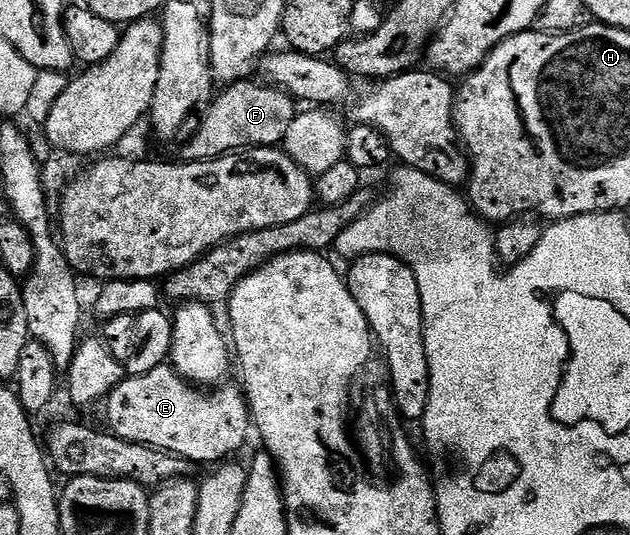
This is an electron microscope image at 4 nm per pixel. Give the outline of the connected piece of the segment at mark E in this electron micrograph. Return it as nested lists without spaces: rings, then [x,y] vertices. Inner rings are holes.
[[[171,365],[150,369],[150,373],[145,375],[128,375],[108,394],[103,404],[107,430],[126,441],[134,441],[159,451],[169,451],[172,455],[188,459],[193,465],[219,465],[235,456],[232,454],[248,439],[248,427],[250,431],[250,410],[244,391],[239,386],[226,386],[217,386],[211,392],[213,395],[207,395],[207,390],[188,382]]]

